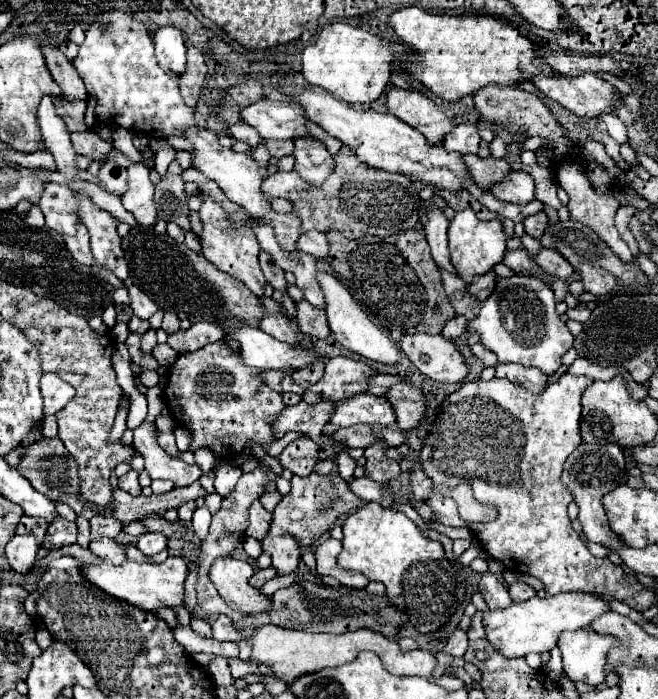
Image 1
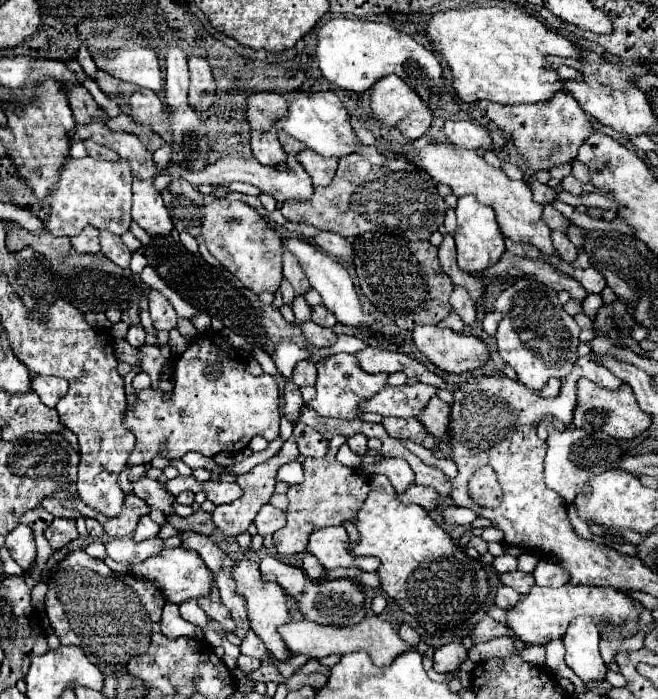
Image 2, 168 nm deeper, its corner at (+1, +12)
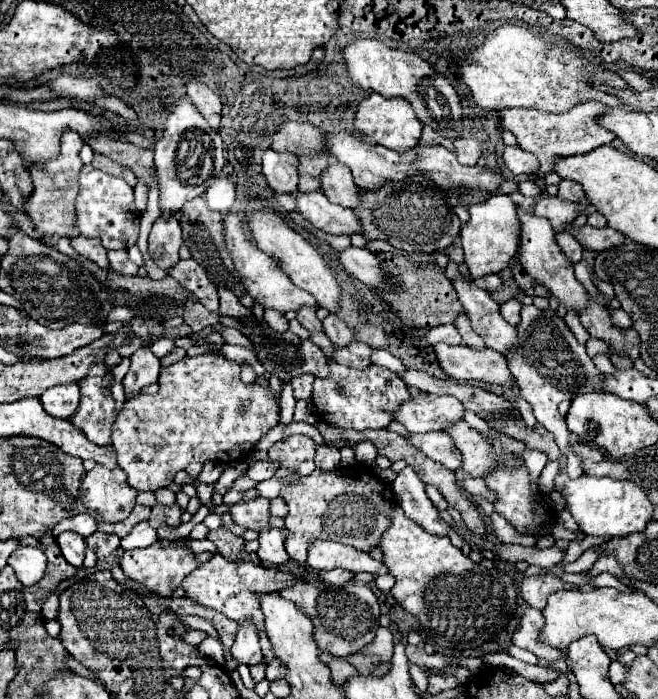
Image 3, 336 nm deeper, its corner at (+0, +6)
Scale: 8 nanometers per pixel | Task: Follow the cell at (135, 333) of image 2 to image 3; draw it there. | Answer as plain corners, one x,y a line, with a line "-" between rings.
139,348
131,356
131,368
123,378
125,398
133,398
133,394
139,394
139,390
151,382
157,382
157,376
161,372
161,362
153,356
151,348

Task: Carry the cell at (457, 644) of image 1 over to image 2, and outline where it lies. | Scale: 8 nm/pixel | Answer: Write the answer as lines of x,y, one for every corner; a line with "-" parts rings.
452,640
450,644
444,644
434,652
434,670
454,672
464,660
466,660
466,648
462,646
460,640

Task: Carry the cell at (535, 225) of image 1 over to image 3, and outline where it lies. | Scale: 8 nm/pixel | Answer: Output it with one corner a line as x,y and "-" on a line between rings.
569,226
567,232
571,232
571,234
581,242
581,246
591,248
591,250
595,250
595,252
601,252
601,250
613,248
613,246
619,246
619,244
623,244
623,240
625,240
625,236
623,236
621,232
617,232
617,230
609,228
609,226
605,226
605,228
583,226
583,228
579,228
579,230
575,230
573,226

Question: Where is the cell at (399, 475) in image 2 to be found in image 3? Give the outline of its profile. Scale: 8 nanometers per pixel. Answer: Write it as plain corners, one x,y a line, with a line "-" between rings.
407,466
403,472
399,472
397,480
391,484
395,498
399,506
403,508
405,516
411,518
413,522
421,524
423,530
433,532
433,534
449,534
455,546
463,546
459,534
449,528
449,524
439,516
439,510
431,504
423,480
415,474
411,466

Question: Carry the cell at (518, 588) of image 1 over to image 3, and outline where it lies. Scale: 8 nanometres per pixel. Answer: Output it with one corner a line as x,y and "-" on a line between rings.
541,574
541,576
531,576
525,578
521,582
521,596
529,602
529,606
541,610
545,608
545,602
549,598
549,594
557,592
557,590
573,590
575,586
569,582
563,582
561,578
553,576
553,574

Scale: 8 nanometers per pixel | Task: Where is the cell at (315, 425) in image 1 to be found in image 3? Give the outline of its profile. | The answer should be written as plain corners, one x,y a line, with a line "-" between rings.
333,362
329,364
329,372
331,376
325,380
315,378
313,404
317,406
321,420
331,426
353,428
353,430
387,428
395,420
393,414
397,412
397,406
411,398
405,382
397,374
375,364
371,364
365,370
355,370

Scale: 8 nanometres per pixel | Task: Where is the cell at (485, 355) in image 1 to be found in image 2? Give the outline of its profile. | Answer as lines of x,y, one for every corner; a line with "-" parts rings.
490,312
490,314
484,316
484,320
482,320
482,328
484,328
484,332
486,332
488,336
494,336
494,334
496,334
496,326
498,326
500,318
502,318
502,316
500,316
498,312

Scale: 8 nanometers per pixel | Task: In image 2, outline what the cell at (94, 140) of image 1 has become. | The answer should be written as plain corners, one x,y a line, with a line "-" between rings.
84,140
84,146
86,146
86,150
88,150
88,156
92,156
92,158
106,158
106,160
112,160
112,158
118,158
118,154
114,152
114,150
110,150
110,148
106,148
106,146
102,146
102,144
96,144
96,142
92,142
92,140

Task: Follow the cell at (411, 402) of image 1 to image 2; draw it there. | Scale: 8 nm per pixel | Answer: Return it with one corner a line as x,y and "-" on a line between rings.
436,396
432,402
424,406
424,412
420,412
418,420
424,424
428,432
432,432
444,442
448,438
448,414
450,414
450,406

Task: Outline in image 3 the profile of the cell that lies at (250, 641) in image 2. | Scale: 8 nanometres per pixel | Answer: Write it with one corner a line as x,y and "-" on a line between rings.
275,660
275,662
271,662
269,666
267,666
267,680
281,680
281,678
285,678
285,662
281,662
281,660

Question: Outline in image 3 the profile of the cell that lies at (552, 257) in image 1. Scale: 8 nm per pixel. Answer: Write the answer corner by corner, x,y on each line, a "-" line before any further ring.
559,232
559,234
557,234
557,244
559,244
559,248
563,250
563,254
565,254
573,264
577,264
577,262
581,260
583,248
581,248
581,244
579,244
569,232

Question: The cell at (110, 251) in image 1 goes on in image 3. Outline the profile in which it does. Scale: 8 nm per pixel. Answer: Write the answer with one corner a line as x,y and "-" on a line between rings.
111,250
109,254
109,262
111,262
111,270
121,274
121,276
137,276
139,266
133,264
127,256
127,250

